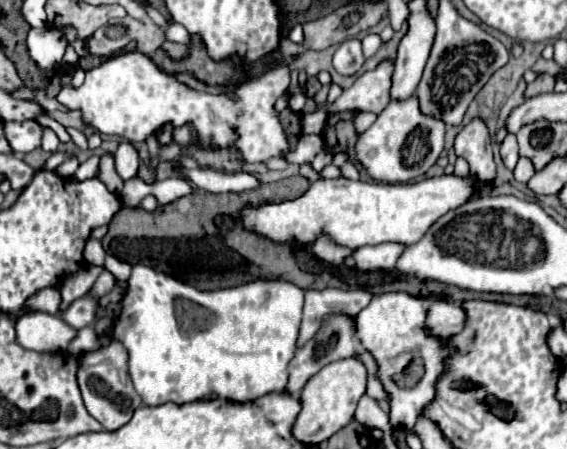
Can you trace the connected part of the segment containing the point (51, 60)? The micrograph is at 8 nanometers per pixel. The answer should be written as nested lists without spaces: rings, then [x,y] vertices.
[[[43,27],[43,29],[29,31],[27,47],[29,47],[31,59],[41,69],[53,69],[61,63],[67,41],[65,41],[61,31],[55,31],[53,27]]]

